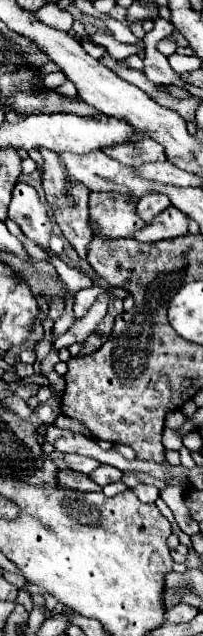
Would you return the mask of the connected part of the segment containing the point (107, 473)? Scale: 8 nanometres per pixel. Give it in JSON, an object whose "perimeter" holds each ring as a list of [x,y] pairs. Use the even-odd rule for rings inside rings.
{"perimeter":[[[100,465],[96,471],[90,473],[90,479],[94,479],[94,483],[98,483],[100,487],[108,485],[108,483],[114,483],[114,481],[120,481],[122,479],[122,471],[110,467],[110,465]]]}

